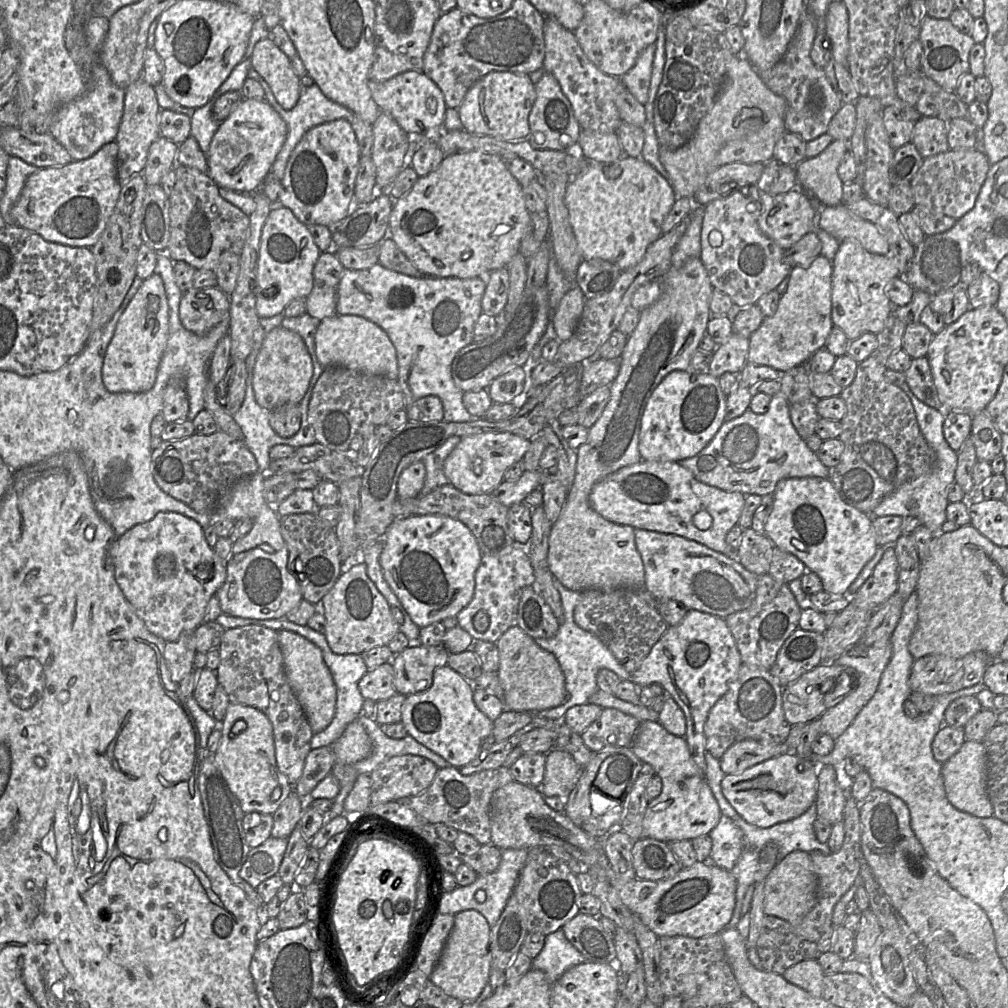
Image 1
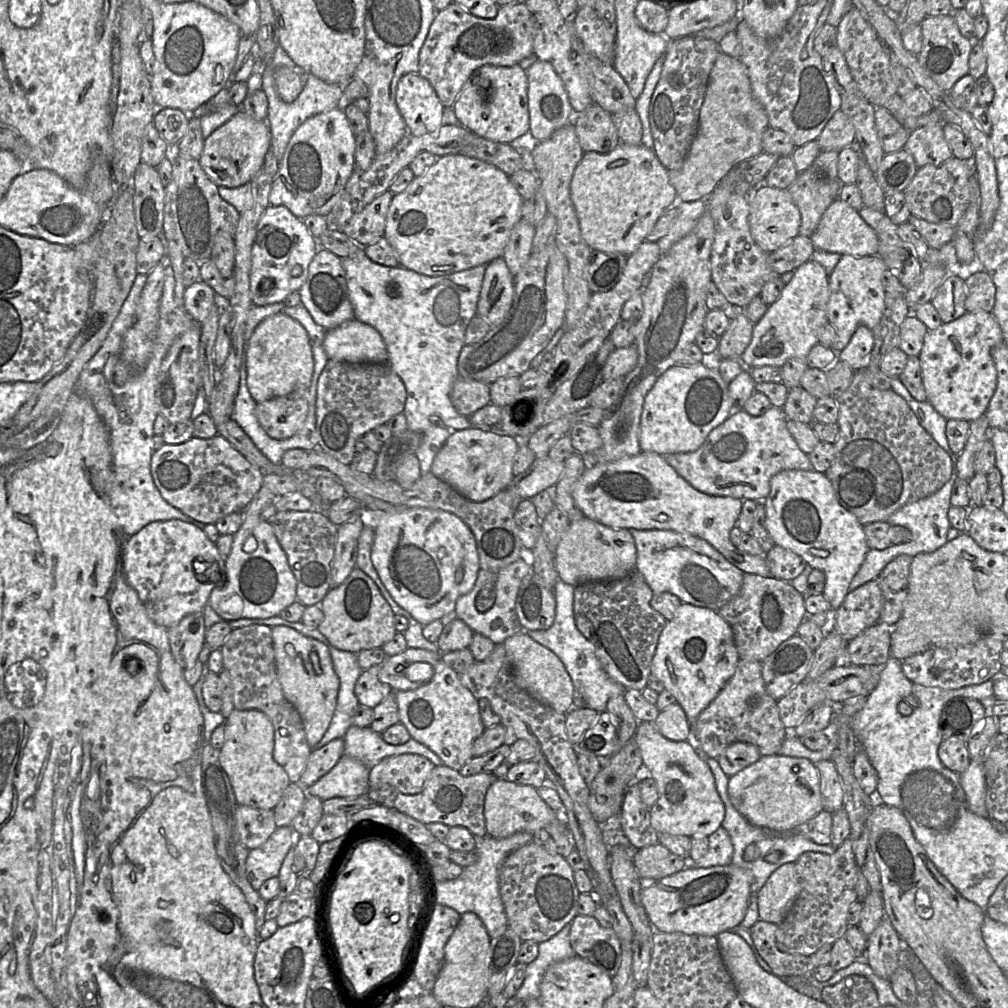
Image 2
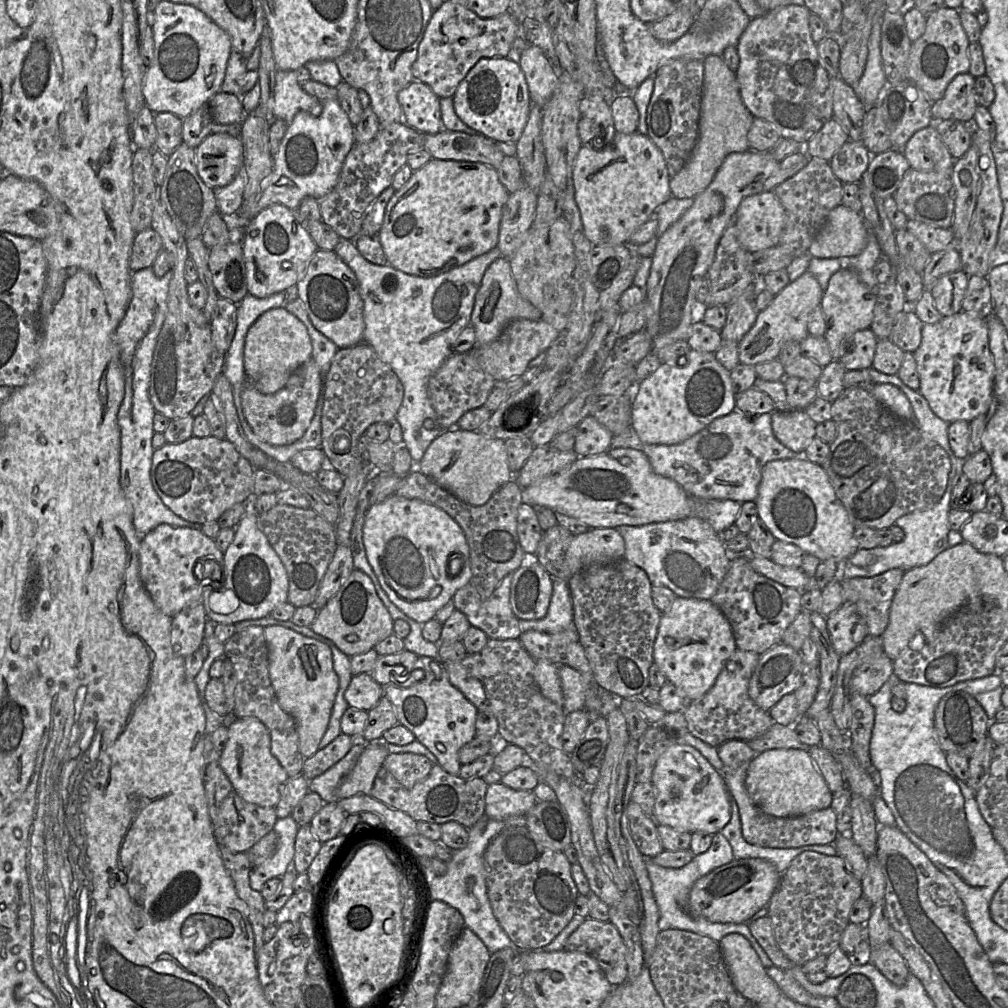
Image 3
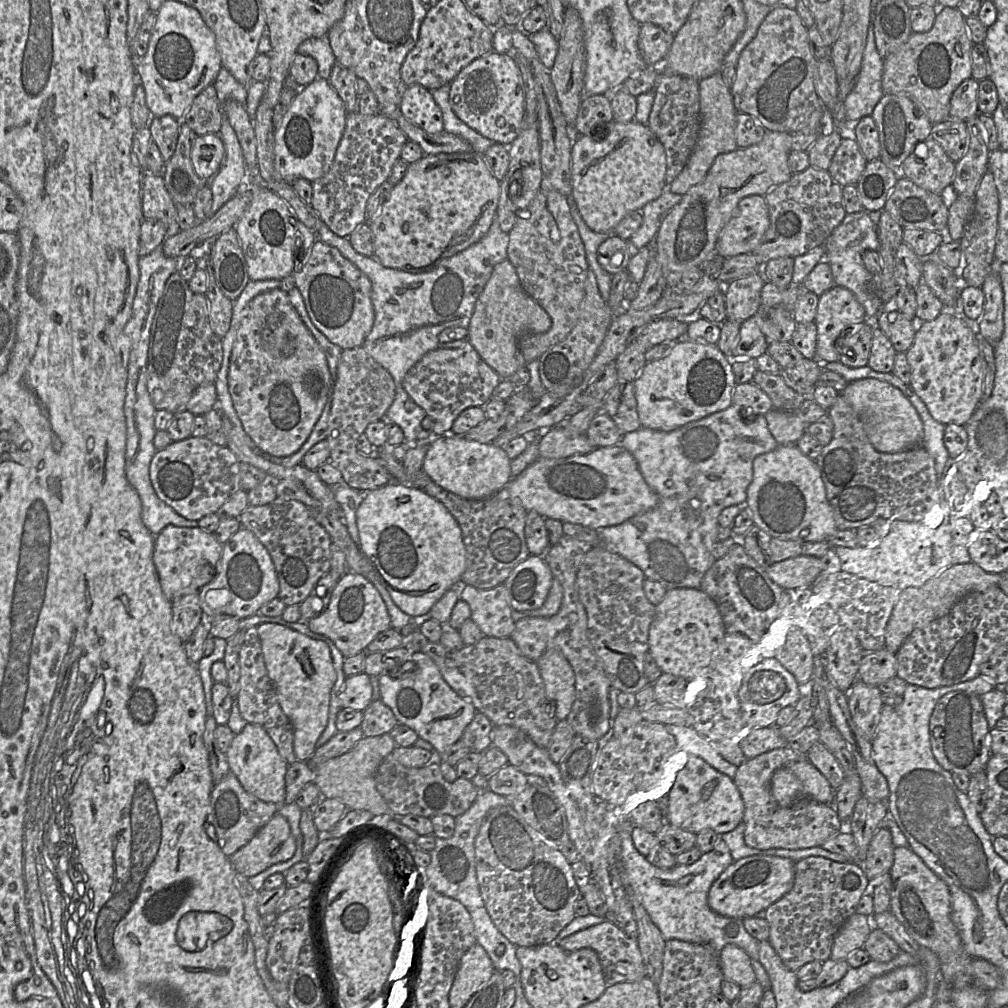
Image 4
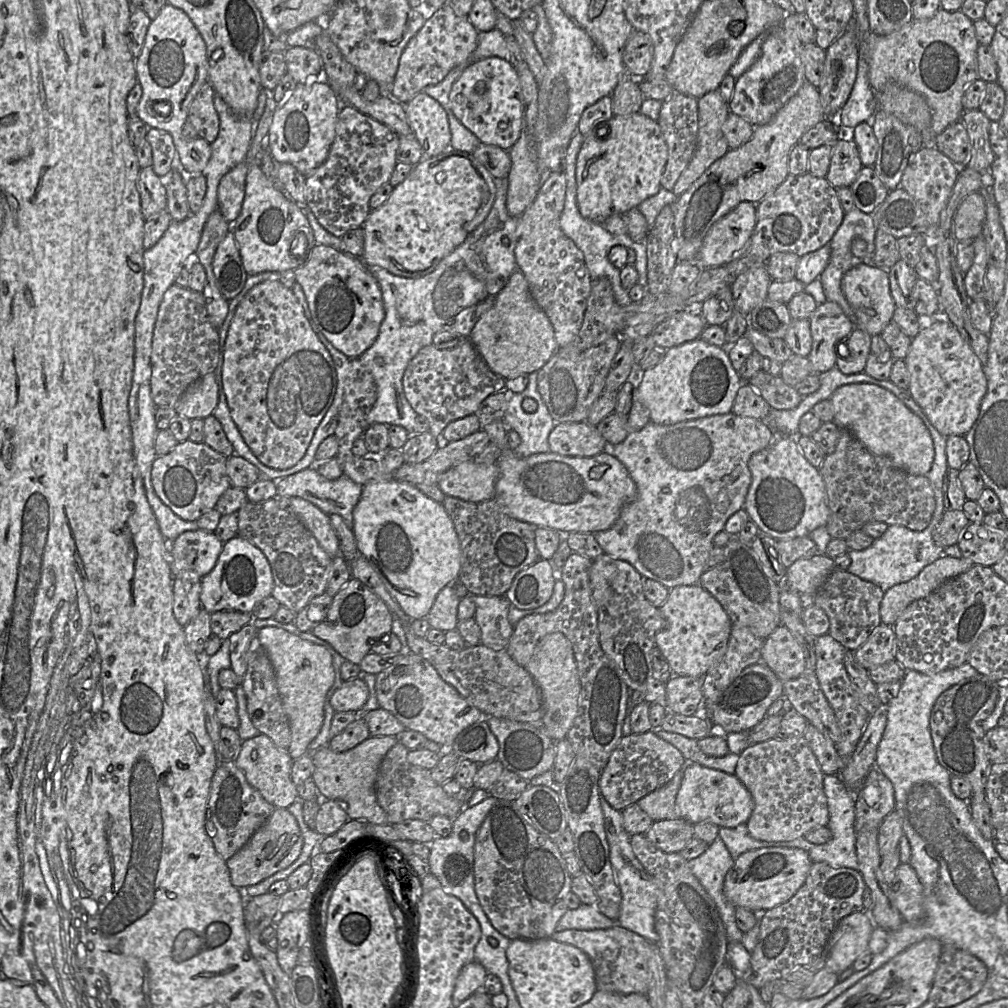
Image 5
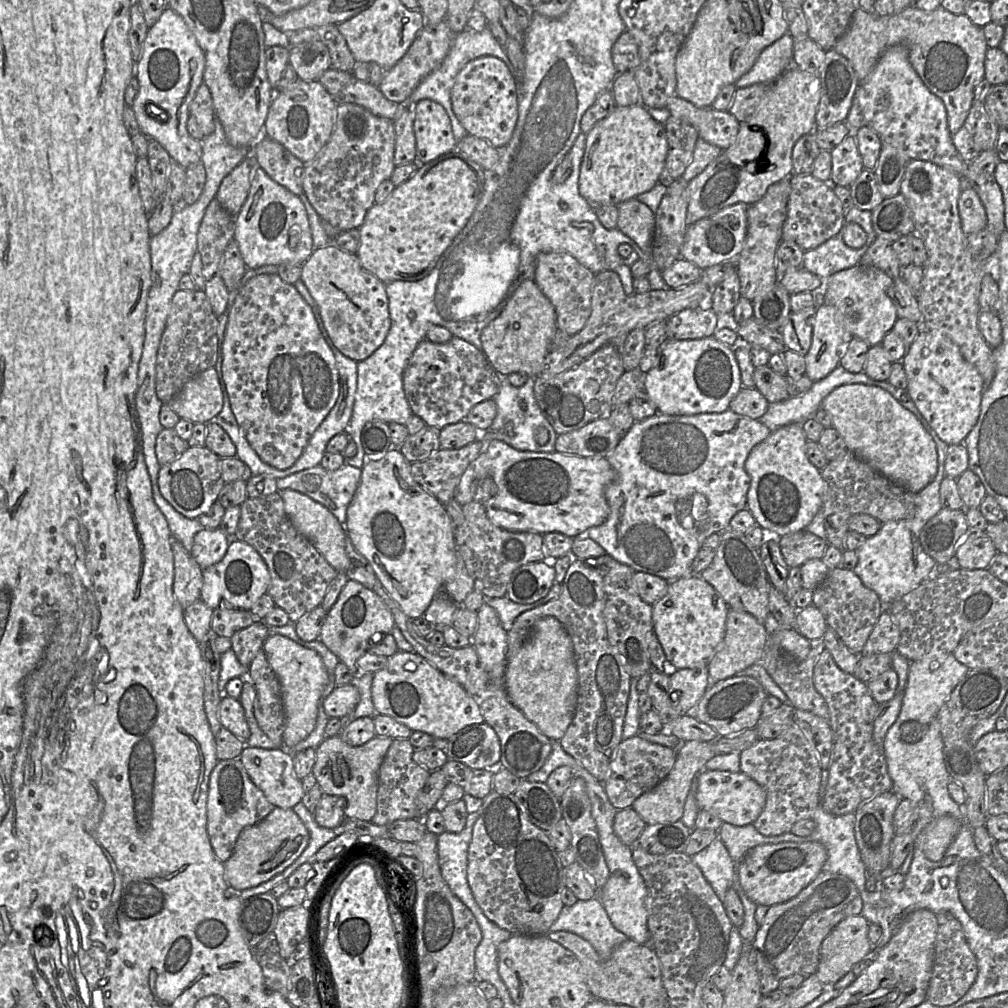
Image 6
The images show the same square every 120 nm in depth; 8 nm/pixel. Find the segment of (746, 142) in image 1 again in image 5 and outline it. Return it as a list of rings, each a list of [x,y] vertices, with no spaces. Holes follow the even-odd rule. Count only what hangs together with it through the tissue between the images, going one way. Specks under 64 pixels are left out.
[[[713,90],[698,100],[698,137],[694,154],[672,191],[681,195],[714,163],[730,149],[722,125],[730,113],[728,103],[720,91]]]

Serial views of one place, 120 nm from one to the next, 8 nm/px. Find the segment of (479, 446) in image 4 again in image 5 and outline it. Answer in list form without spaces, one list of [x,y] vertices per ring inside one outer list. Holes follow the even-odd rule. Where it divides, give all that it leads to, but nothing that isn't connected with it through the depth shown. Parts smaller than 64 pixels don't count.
[[[470,460],[440,475],[437,486],[445,495],[479,503],[494,498],[498,477],[497,464],[478,464]]]

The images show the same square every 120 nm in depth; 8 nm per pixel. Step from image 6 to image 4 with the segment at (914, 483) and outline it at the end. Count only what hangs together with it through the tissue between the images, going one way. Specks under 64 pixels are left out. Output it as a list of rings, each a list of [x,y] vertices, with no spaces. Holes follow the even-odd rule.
[[[867,378],[849,382],[840,393],[861,418],[873,447],[882,453],[898,453],[923,446],[922,420],[906,396],[886,381]]]

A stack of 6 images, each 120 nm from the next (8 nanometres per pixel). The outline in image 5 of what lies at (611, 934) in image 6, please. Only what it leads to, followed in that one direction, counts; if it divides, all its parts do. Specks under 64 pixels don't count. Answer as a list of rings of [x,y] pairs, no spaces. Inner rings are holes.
[[[582,903],[576,909],[567,910],[559,920],[555,931],[608,929],[615,925],[617,925],[616,921],[602,914],[596,904],[588,905]]]

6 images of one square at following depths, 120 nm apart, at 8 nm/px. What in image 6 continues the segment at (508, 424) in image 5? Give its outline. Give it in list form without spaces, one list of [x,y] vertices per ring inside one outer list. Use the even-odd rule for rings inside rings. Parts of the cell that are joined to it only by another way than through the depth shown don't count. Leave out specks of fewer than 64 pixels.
[[[502,377],[499,392],[493,397],[497,406],[497,415],[494,418],[489,430],[481,432],[478,440],[484,445],[492,440],[501,440],[519,451],[546,452],[555,451],[555,442],[558,434],[555,432],[547,418],[543,415],[534,395],[534,383],[536,377],[528,377],[526,383],[521,387],[514,387],[507,377]],[[513,423],[514,436],[509,437],[504,432],[504,424]],[[537,427],[544,427],[548,431],[548,441],[544,445],[539,445],[534,438]]]

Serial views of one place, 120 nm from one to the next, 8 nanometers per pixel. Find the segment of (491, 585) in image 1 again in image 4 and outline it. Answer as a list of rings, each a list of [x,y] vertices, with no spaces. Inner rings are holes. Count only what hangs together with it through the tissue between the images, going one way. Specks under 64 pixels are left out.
[[[459,583],[458,595],[470,606],[471,620],[485,637],[511,638],[516,623],[512,617],[513,608],[505,584],[490,590],[480,590],[471,585]]]

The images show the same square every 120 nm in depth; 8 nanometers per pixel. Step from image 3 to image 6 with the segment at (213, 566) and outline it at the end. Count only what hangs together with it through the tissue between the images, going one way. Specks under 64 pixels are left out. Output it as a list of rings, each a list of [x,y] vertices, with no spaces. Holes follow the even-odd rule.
[[[203,528],[194,537],[192,557],[202,569],[218,563],[226,554],[232,537],[219,528]]]

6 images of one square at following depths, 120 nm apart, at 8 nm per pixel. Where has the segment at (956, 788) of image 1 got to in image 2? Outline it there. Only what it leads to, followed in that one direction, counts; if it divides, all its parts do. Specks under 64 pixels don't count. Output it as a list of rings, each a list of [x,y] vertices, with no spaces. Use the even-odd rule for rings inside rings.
[[[970,761],[968,768],[959,774],[959,780],[965,792],[969,809],[977,816],[991,821],[985,804],[984,763]]]

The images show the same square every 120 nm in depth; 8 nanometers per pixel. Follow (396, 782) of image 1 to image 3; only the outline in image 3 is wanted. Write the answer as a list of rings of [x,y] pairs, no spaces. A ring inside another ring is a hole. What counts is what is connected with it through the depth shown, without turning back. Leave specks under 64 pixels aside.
[[[389,753],[383,767],[405,788],[411,789],[430,773],[433,764],[421,754]]]

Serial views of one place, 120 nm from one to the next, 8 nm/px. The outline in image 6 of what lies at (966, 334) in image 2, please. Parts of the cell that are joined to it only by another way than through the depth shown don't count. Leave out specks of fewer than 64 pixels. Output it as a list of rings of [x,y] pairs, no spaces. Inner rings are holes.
[[[921,329],[901,360],[907,378],[907,392],[916,408],[947,445],[964,443],[976,424],[983,379],[978,370],[967,362],[958,346],[938,331]]]

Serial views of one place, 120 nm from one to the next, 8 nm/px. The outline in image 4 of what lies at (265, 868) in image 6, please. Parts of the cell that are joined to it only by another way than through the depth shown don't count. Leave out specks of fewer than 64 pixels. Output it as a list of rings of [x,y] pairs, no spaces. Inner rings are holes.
[[[277,813],[229,860],[236,874],[251,878],[275,864],[288,861],[295,851],[296,841],[289,823]]]

